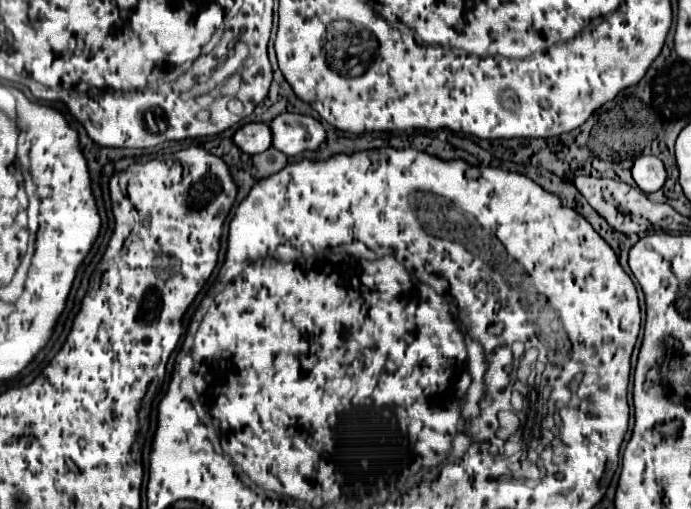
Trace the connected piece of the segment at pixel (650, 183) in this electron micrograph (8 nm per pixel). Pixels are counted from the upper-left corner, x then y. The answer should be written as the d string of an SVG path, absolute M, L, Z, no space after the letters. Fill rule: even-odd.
M640 156L632 166L632 178L646 194L656 192L666 182L666 168L656 156Z

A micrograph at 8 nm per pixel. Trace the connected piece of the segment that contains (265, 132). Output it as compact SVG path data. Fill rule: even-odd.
M250 122L236 132L234 142L246 154L260 154L272 146L272 130L264 122Z

